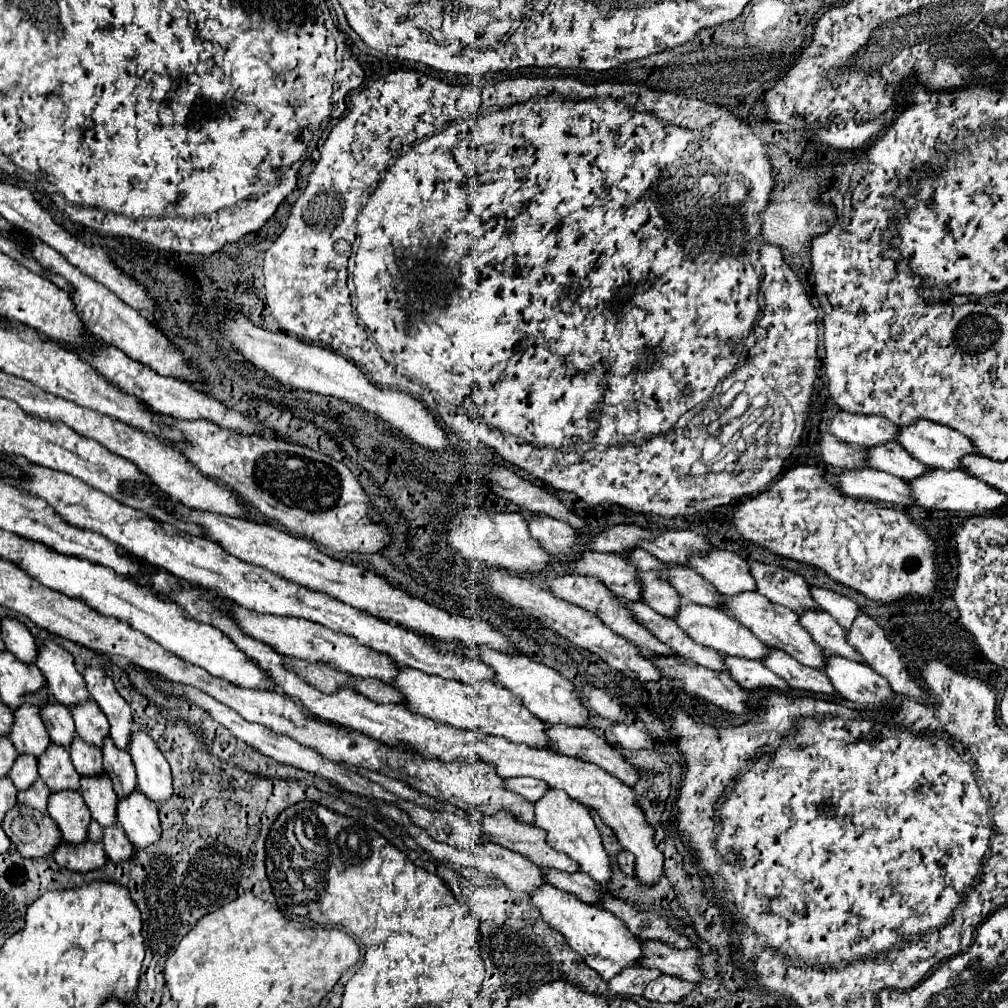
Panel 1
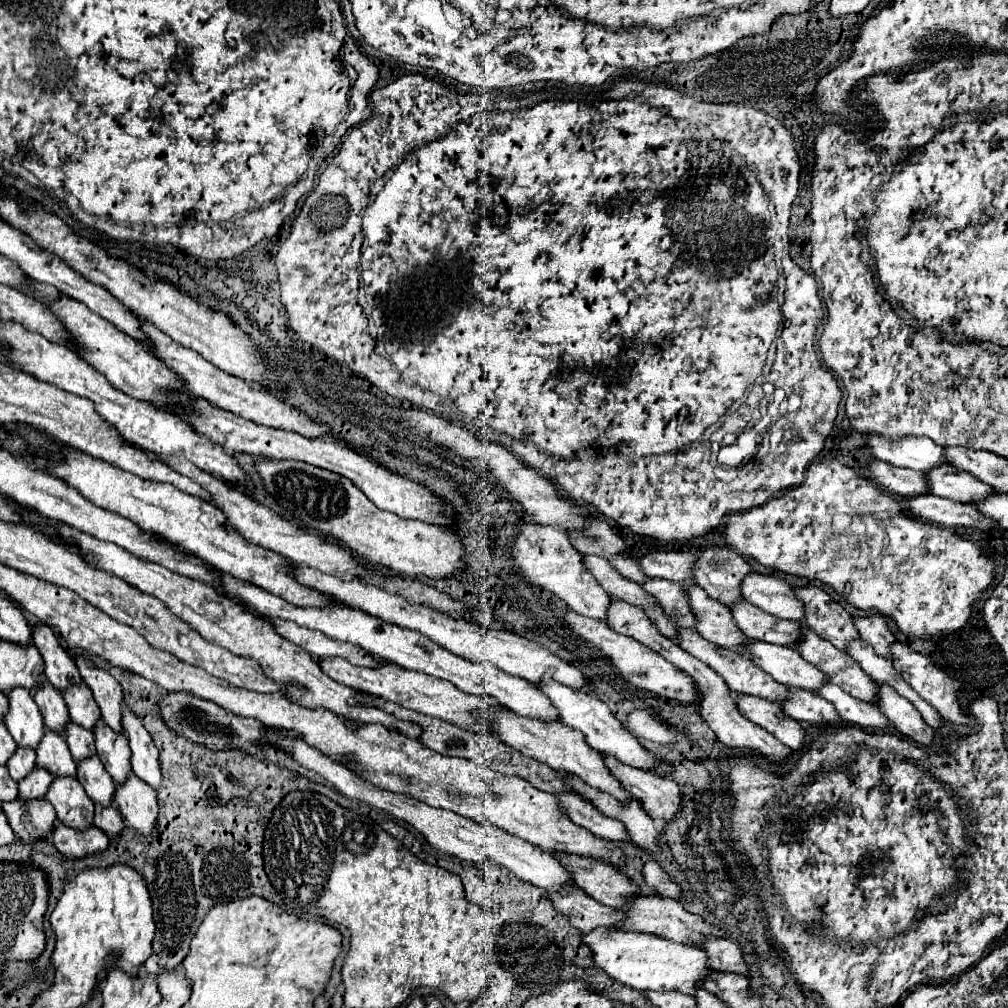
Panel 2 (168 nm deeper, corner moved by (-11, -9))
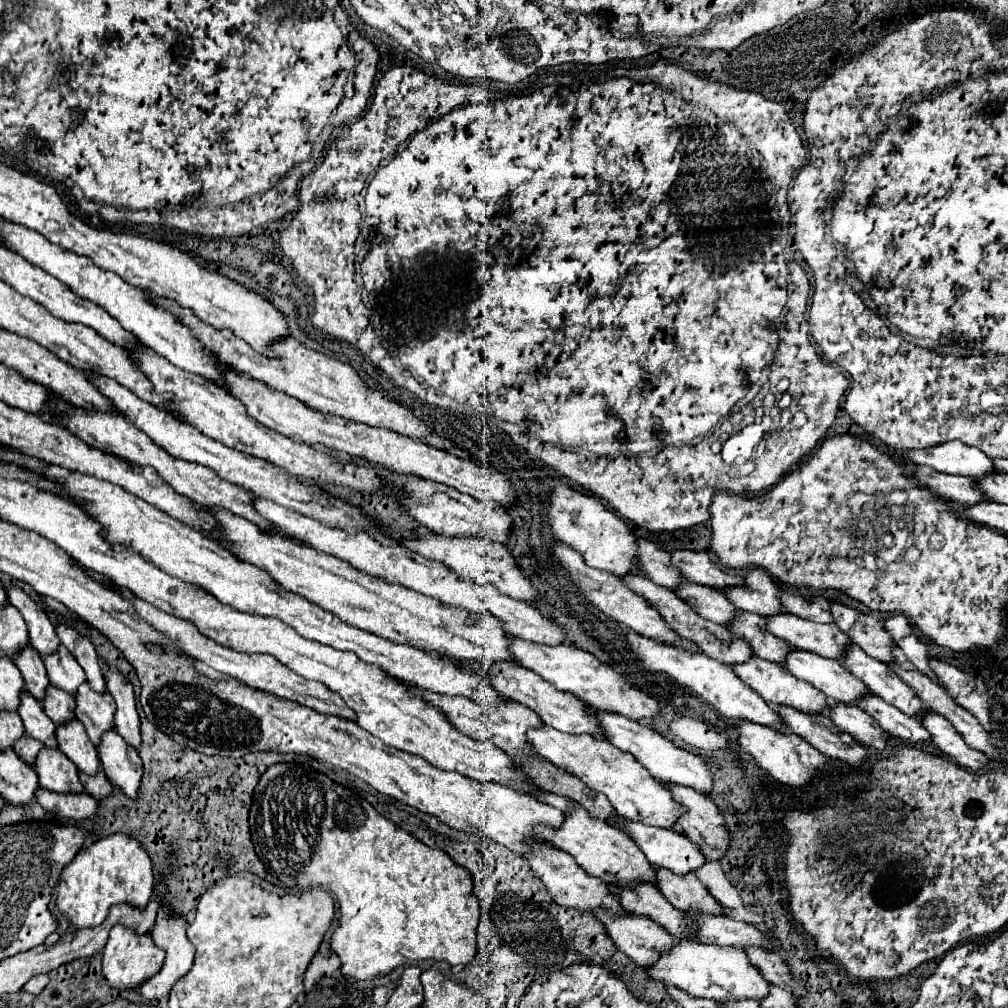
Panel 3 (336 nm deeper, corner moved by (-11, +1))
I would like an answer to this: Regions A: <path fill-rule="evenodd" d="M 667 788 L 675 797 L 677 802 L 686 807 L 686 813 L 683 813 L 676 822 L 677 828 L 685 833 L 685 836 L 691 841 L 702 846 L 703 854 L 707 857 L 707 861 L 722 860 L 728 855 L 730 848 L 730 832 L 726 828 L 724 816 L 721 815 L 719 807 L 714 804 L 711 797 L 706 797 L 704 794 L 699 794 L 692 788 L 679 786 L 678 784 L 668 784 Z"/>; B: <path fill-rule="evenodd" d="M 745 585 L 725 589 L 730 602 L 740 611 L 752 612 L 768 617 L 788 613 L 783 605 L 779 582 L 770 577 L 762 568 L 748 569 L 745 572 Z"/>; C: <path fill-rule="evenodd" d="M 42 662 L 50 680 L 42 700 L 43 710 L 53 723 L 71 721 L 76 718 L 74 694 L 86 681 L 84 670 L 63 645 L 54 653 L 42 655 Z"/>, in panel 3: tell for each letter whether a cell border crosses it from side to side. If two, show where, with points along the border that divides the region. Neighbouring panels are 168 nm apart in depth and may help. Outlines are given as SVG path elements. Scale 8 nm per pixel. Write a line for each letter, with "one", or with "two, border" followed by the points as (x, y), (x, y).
A: one
B: one
C: two, border (50, 683), (62, 689), (73, 695)

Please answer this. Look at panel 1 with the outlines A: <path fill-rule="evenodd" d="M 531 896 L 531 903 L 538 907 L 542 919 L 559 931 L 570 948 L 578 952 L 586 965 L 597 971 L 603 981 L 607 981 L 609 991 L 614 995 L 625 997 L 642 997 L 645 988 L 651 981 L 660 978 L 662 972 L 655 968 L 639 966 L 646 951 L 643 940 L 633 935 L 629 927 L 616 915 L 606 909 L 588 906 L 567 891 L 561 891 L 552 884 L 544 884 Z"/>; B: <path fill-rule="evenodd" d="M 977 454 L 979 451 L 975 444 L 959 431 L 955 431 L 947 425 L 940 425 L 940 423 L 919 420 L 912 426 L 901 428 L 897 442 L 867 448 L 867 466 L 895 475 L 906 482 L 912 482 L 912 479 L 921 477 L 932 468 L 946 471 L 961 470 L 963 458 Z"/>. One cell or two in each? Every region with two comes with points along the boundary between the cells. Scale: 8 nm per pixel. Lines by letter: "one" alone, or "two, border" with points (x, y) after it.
A: two, border (638, 965), (628, 966), (607, 981)
B: two, border (897, 442), (914, 458), (918, 458), (932, 467)

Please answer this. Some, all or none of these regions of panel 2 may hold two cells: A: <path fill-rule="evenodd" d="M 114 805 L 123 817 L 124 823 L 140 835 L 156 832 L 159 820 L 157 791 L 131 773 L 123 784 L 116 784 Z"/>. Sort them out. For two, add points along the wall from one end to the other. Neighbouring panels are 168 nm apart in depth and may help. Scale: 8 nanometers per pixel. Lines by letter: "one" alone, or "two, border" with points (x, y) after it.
A: one

